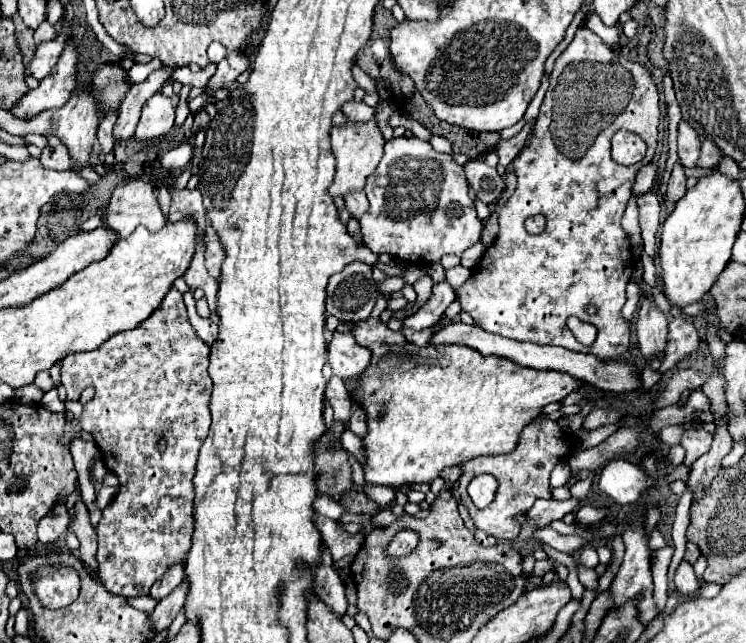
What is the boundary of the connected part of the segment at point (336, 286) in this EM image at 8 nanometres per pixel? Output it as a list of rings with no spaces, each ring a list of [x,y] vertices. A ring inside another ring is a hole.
[[[349,263],[341,273],[335,273],[329,277],[327,285],[327,315],[337,317],[339,321],[365,321],[377,303],[379,297],[385,297],[377,287],[371,277],[371,267],[365,263]]]

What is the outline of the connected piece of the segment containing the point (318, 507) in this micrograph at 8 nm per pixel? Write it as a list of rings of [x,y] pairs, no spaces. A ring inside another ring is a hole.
[[[323,495],[315,499],[313,507],[315,507],[315,513],[321,513],[321,515],[325,515],[325,517],[329,517],[329,519],[339,519],[339,517],[345,513],[345,509],[343,509],[339,503],[335,503],[333,499],[323,497]]]

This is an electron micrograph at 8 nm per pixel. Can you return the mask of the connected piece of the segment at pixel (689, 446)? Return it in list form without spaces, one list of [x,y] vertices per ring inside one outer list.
[[[691,429],[691,431],[685,431],[683,433],[683,439],[681,439],[681,445],[685,447],[687,451],[687,457],[685,457],[685,465],[691,465],[693,461],[697,461],[703,453],[709,451],[713,443],[713,435],[703,431],[703,429]]]

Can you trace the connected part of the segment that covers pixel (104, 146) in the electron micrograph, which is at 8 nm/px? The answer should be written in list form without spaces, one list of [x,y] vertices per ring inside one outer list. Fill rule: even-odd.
[[[109,113],[101,125],[99,125],[99,131],[97,131],[97,141],[99,141],[99,147],[101,147],[101,155],[107,155],[111,149],[113,149],[113,119],[117,119],[117,113]],[[111,123],[111,125],[109,125]]]

